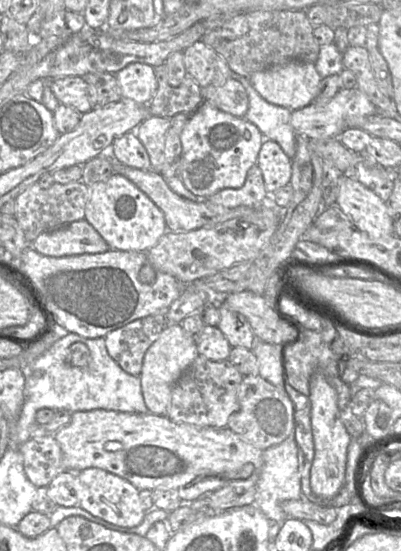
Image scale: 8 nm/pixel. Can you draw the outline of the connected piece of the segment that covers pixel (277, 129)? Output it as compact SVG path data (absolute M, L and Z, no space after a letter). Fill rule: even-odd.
M232 71L232 78L244 86L249 98L245 119L257 126L263 135L277 142L292 159L296 153L297 133L290 124L291 111L263 99L252 86L249 77L240 76Z

